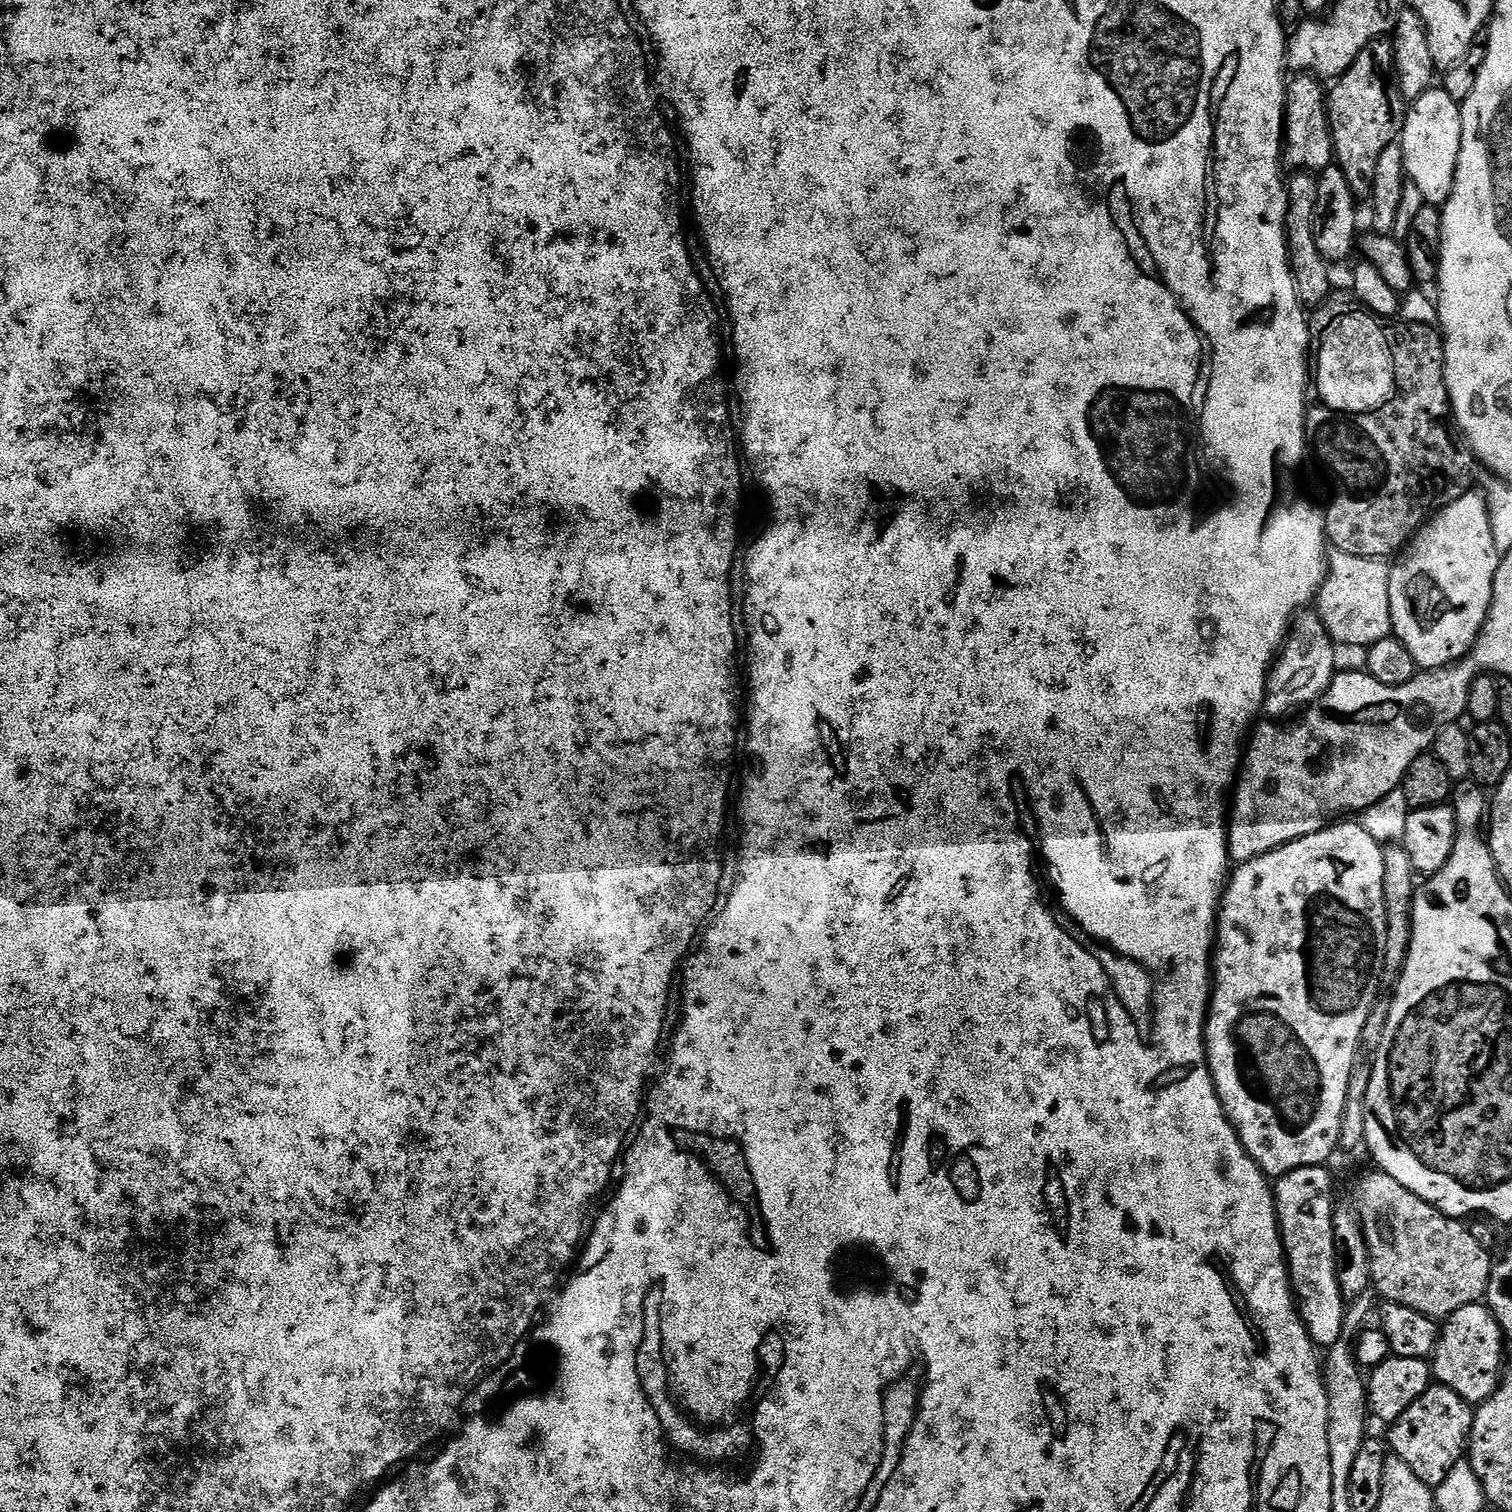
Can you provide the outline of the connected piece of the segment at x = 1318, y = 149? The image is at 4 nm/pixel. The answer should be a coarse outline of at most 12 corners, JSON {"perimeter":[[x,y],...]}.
{"perimeter":[[1311,74],[1287,81],[1282,164],[1333,167],[1326,88]]}

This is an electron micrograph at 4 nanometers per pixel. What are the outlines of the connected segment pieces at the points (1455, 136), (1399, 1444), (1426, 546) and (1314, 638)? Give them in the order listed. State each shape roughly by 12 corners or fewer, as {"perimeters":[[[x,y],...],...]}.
{"perimeters":[[[1433,86],[1398,141],[1425,205],[1443,206],[1462,146],[1460,104]],[[1433,1383],[1387,1429],[1435,1490],[1457,1471],[1473,1405]],[[1476,490],[1388,574],[1392,630],[1421,669],[1471,652],[1501,559]],[[1296,613],[1268,674],[1264,712],[1303,713],[1336,677],[1337,645]]]}

